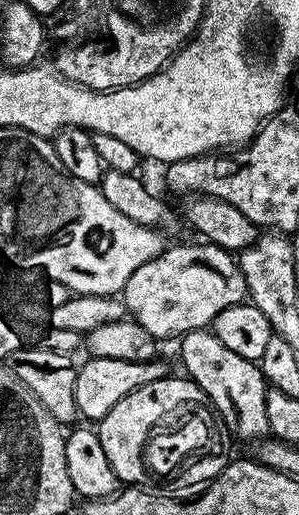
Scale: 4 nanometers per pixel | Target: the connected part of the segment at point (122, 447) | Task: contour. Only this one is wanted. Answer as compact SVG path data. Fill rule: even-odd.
M168 377L141 385L141 389L133 389L129 397L121 397L107 416L98 420L101 449L105 449L105 457L109 457L109 465L113 465L113 473L117 473L120 484L139 485L139 443L143 443L143 431L147 431L147 427L167 411L167 407L175 407L175 403L183 403L183 399L208 399L190 377L182 378Z

